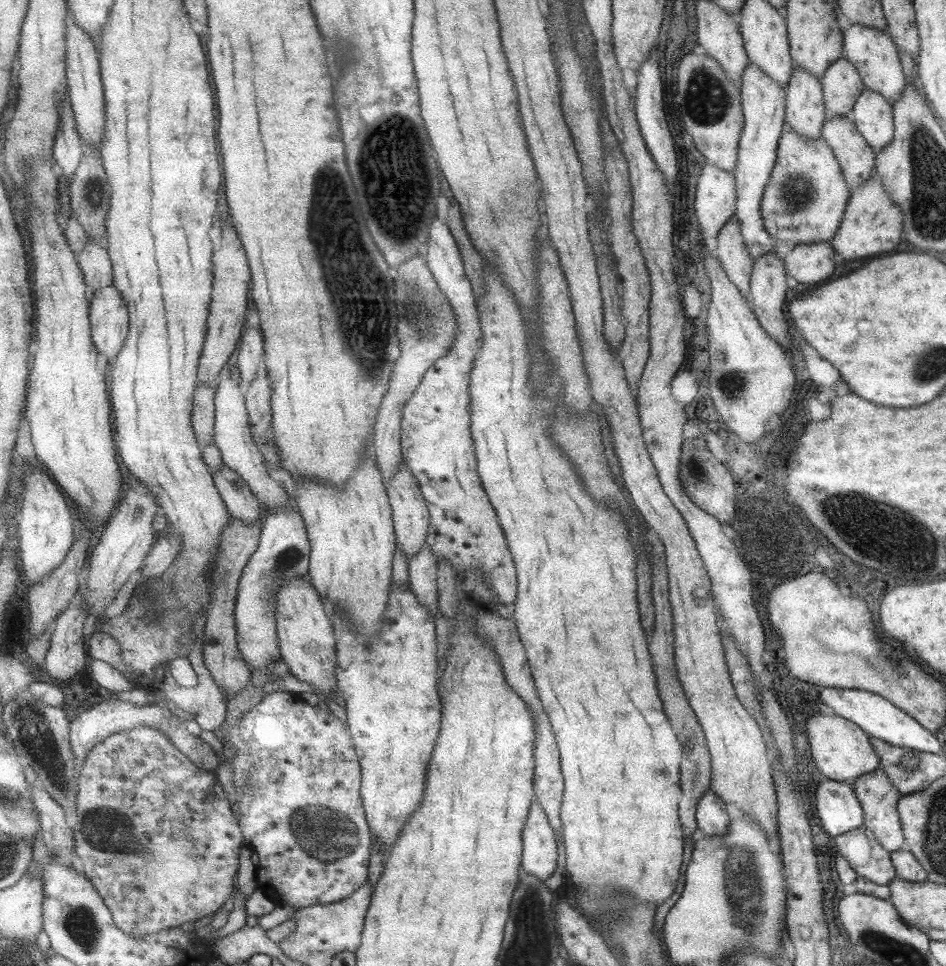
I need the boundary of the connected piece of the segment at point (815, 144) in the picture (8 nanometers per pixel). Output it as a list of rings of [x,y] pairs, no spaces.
[[[786,126],[778,142],[778,160],[764,188],[760,208],[764,228],[775,239],[795,244],[831,241],[834,238],[850,198],[842,168],[824,138],[802,138]]]

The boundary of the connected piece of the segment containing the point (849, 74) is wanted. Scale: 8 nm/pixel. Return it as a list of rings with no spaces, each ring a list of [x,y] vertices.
[[[840,57],[826,68],[821,82],[827,113],[850,116],[858,95],[865,88],[856,66],[847,58]]]

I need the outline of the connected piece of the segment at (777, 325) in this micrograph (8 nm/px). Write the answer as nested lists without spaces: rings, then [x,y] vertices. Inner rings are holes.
[[[776,254],[765,255],[754,262],[751,274],[750,304],[762,328],[784,349],[793,346],[790,337],[788,337],[788,316],[784,310],[786,308],[786,294],[788,294],[786,290],[791,284],[790,278],[787,276],[786,264],[784,264],[784,260],[777,258]]]

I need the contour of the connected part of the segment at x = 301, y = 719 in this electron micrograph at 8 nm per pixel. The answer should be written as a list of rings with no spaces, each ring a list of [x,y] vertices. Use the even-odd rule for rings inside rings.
[[[274,691],[261,699],[260,705],[250,709],[244,718],[229,728],[229,734],[224,738],[224,746],[236,748],[234,759],[234,778],[236,778],[236,794],[240,800],[242,817],[239,818],[245,831],[246,844],[260,856],[259,888],[275,904],[294,905],[299,908],[314,905],[329,905],[344,900],[358,892],[370,878],[372,864],[373,830],[366,812],[365,795],[363,794],[363,764],[358,754],[356,741],[349,730],[349,724],[334,715],[331,710],[323,710],[304,701],[301,694],[290,691]]]

